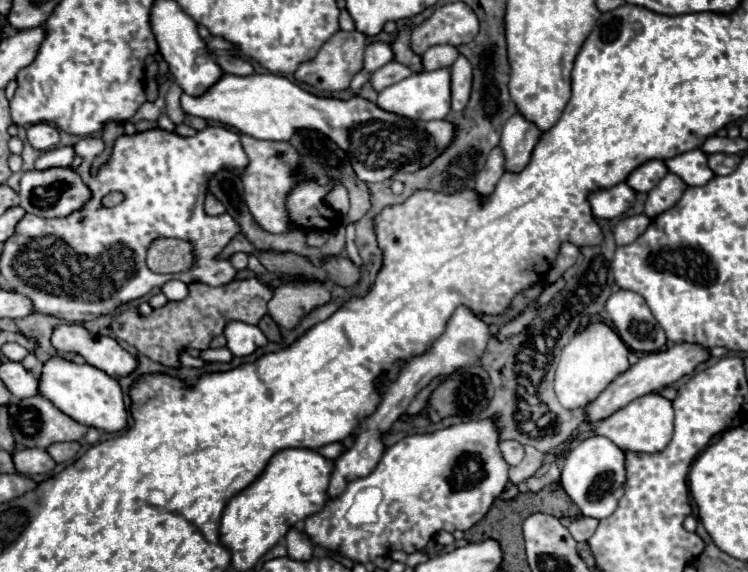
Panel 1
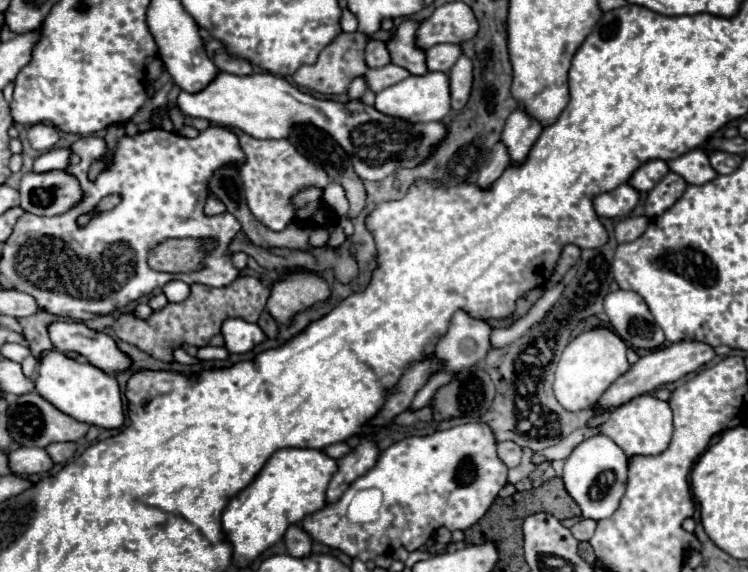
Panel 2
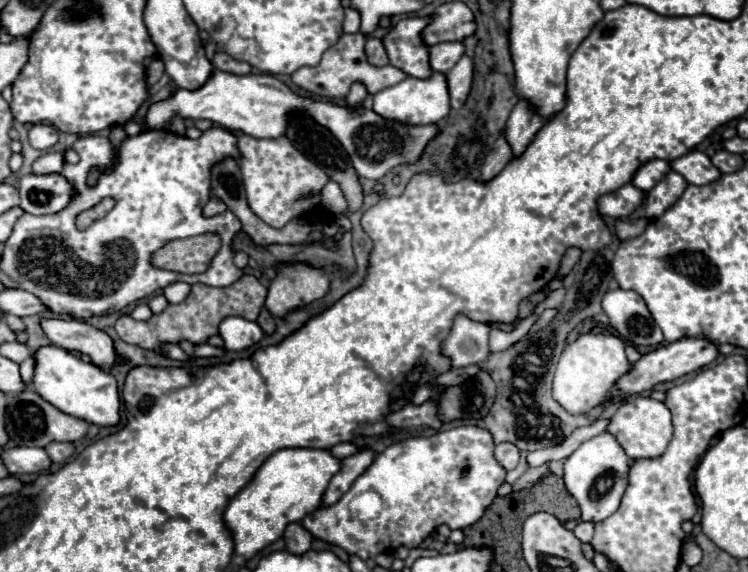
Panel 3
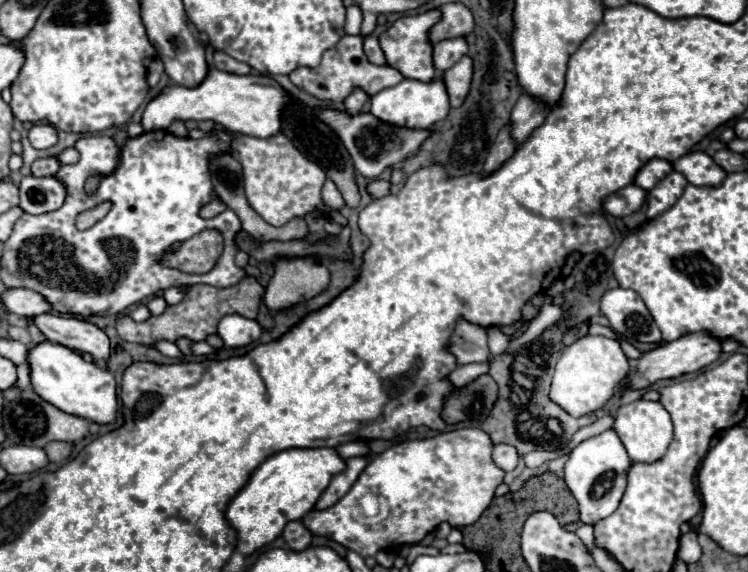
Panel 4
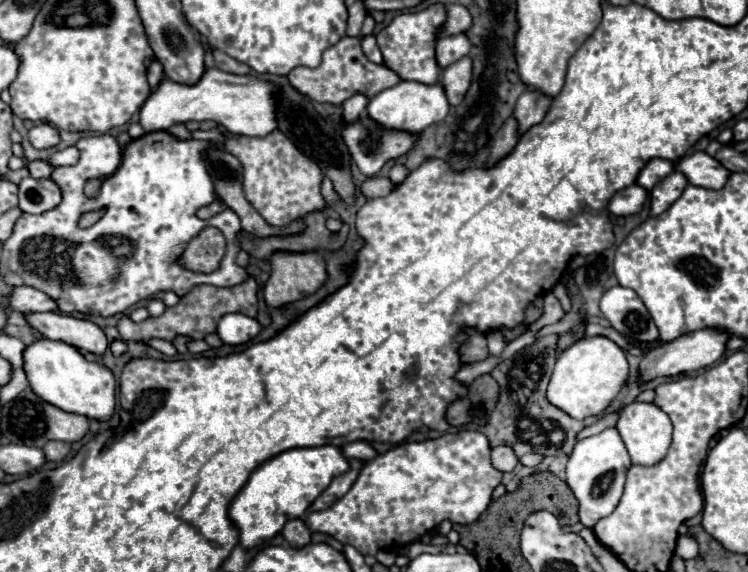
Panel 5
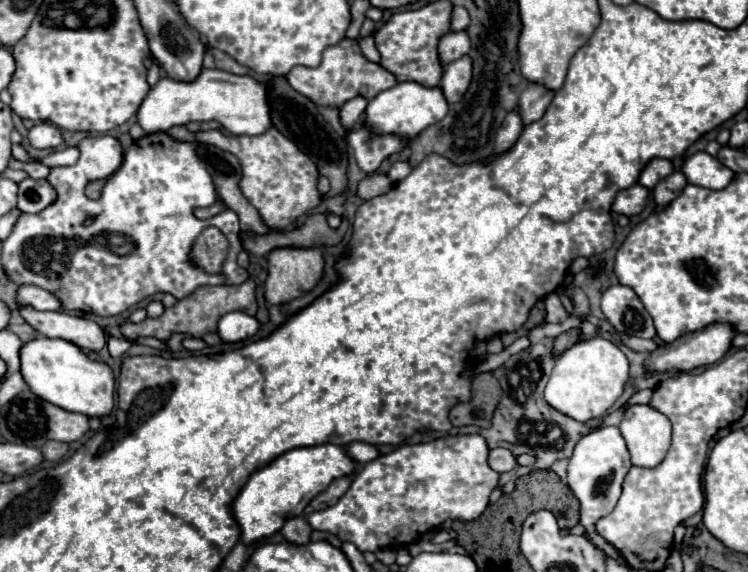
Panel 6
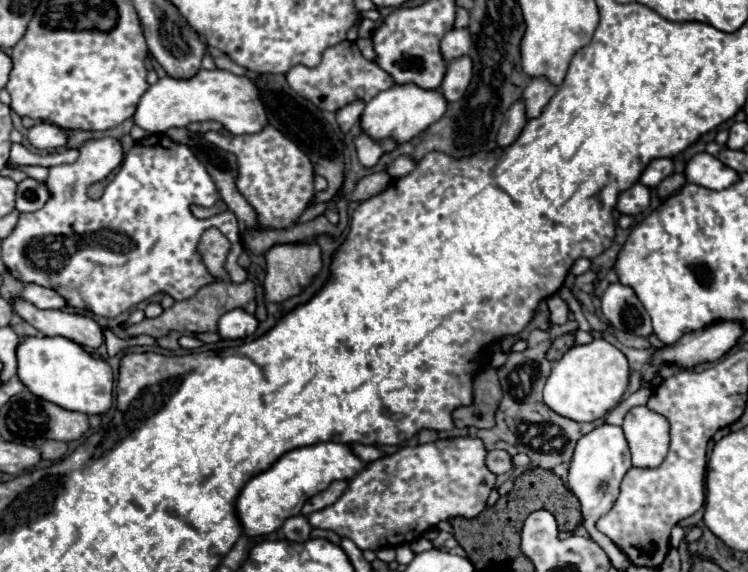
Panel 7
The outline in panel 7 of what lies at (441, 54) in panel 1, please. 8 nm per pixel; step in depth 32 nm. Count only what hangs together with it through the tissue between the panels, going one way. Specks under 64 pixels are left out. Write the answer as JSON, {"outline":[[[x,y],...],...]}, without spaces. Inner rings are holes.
{"outline":[[[466,28],[450,30],[440,42],[440,52],[446,62],[468,54],[468,50],[470,50],[470,32]]]}

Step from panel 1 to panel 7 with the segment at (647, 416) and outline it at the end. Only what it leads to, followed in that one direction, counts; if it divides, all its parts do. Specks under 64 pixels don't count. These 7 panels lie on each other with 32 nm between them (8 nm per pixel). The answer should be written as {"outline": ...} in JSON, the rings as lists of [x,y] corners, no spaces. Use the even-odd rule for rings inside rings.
{"outline":[[[634,406],[626,414],[622,430],[632,452],[632,466],[656,468],[662,464],[670,446],[670,422],[662,414],[648,406]]]}

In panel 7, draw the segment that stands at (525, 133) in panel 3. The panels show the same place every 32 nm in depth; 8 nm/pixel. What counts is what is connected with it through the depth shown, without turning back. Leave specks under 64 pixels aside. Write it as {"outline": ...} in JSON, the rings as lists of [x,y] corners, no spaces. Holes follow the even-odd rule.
{"outline":[[[534,78],[526,90],[522,92],[522,102],[526,108],[526,118],[538,118],[544,110],[544,106],[550,102],[550,98],[556,94],[556,86],[552,86],[548,80],[544,78]]]}

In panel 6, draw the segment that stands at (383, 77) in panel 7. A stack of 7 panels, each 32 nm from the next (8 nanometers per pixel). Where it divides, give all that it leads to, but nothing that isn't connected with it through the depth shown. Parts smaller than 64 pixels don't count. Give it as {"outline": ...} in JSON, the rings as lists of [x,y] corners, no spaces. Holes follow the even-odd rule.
{"outline":[[[344,38],[338,44],[330,46],[322,54],[322,64],[318,68],[306,68],[306,66],[296,66],[288,72],[286,80],[290,86],[300,92],[302,96],[310,98],[314,104],[320,106],[332,106],[340,108],[346,100],[354,96],[364,96],[366,100],[372,100],[376,94],[380,94],[386,88],[392,88],[398,84],[396,76],[382,68],[380,64],[370,62],[360,50],[356,39]]]}

